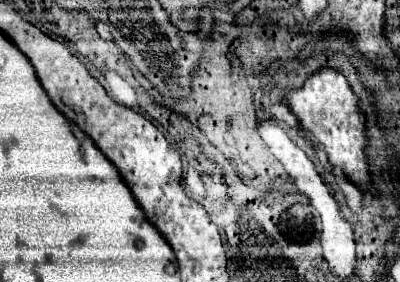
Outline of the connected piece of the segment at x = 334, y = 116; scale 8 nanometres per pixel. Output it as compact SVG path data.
M324 68L324 70L316 72L314 76L310 76L310 78L308 78L308 82L306 82L306 86L304 86L304 88L288 92L288 106L290 106L292 114L298 118L298 122L302 122L302 126L304 126L306 130L310 130L310 132L316 136L316 140L318 140L320 144L324 144L324 150L326 150L326 154L328 154L328 160L330 160L332 164L340 166L340 168L344 170L344 174L348 176L348 180L350 180L350 182L354 182L356 186L360 186L360 188L364 188L364 190L372 190L372 192L376 192L376 190L372 188L372 184L370 184L370 176L368 176L368 170L366 170L366 156L364 156L364 148L366 148L366 128L364 128L364 116L360 114L360 108L358 108L358 98L354 96L354 92L350 90L348 82L346 82L346 78L344 78L340 72L336 72L336 70L330 70L330 68Z

